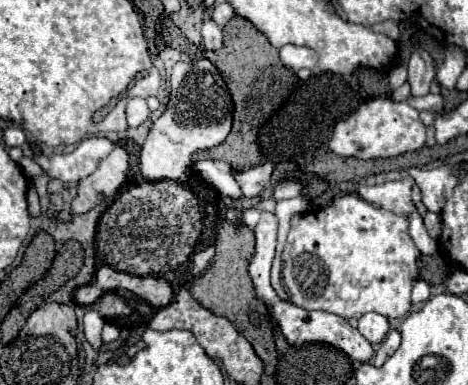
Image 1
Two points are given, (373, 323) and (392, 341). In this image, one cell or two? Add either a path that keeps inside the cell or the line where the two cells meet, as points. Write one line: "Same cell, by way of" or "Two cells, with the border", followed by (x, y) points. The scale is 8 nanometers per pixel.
Two cells, with the border (376, 346), (378, 344), (381, 344), (385, 340), (385, 337), (390, 333), (390, 330), (392, 328)

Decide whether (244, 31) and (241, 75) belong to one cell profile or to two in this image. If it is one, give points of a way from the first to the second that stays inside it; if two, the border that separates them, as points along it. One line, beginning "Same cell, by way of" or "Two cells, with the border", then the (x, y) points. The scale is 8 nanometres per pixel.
Same cell, by way of (240, 53)

